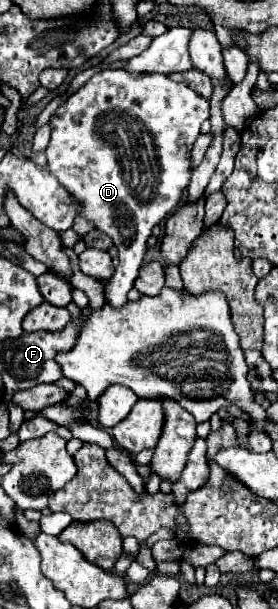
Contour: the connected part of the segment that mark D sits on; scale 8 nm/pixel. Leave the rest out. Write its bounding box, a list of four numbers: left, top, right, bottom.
[45,68,209,308]

